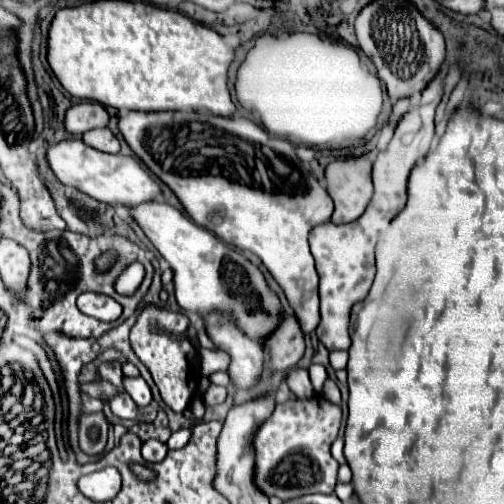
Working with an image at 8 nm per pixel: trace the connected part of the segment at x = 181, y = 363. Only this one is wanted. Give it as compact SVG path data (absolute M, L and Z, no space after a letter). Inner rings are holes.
M147 307L141 313L141 317L137 319L137 323L129 335L129 341L135 355L141 359L141 363L145 367L149 367L163 401L173 411L183 411L191 403L191 399L197 391L195 383L201 373L200 365L197 365L197 350L185 337L187 327L189 327L187 315L175 313L175 311L165 311L161 307ZM149 331L157 331L157 333L149 333Z

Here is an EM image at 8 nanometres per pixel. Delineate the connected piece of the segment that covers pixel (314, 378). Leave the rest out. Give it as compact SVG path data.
M311 365L309 367L309 375L311 375L311 383L313 383L313 387L315 387L315 391L317 393L321 393L321 389L323 389L323 383L325 383L325 379L327 379L327 371L325 371L325 367L323 365Z

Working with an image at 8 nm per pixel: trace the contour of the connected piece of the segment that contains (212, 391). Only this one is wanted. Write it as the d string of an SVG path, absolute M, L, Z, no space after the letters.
M211 385L203 397L205 405L213 405L213 403L223 403L227 397L227 387L219 387L219 385Z

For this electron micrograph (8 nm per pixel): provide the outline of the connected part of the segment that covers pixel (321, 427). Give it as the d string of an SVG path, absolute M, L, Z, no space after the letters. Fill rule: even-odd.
M323 395L311 399L293 399L275 405L271 417L259 425L253 435L255 467L253 481L267 497L289 501L309 493L333 493L339 463L331 457L331 443L341 427L341 407Z

